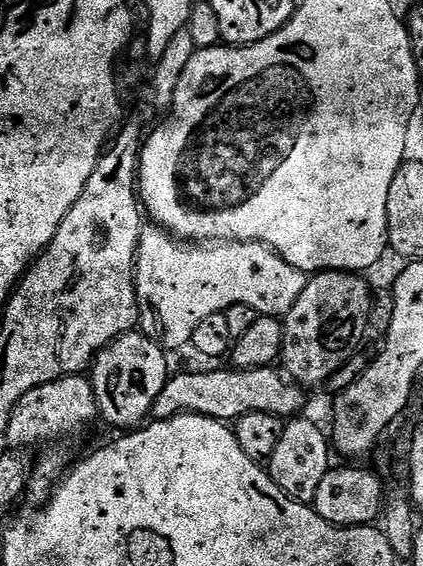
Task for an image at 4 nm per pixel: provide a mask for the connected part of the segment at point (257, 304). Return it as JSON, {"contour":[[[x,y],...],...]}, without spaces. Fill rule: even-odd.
{"contour":[[[159,227],[145,228],[140,234],[140,246],[136,252],[136,298],[138,299],[138,307],[140,308],[140,320],[138,322],[139,332],[146,334],[151,341],[156,341],[161,349],[165,351],[183,350],[183,345],[187,346],[192,340],[198,323],[202,323],[202,319],[208,318],[215,313],[222,313],[231,305],[245,305],[246,307],[254,307],[254,311],[258,315],[265,317],[283,318],[285,313],[290,311],[290,307],[294,307],[294,303],[298,299],[298,295],[302,295],[302,291],[306,287],[309,274],[304,273],[298,267],[294,267],[290,263],[286,263],[286,259],[282,259],[261,241],[186,241],[177,239],[171,233],[167,233],[165,229]]]}

